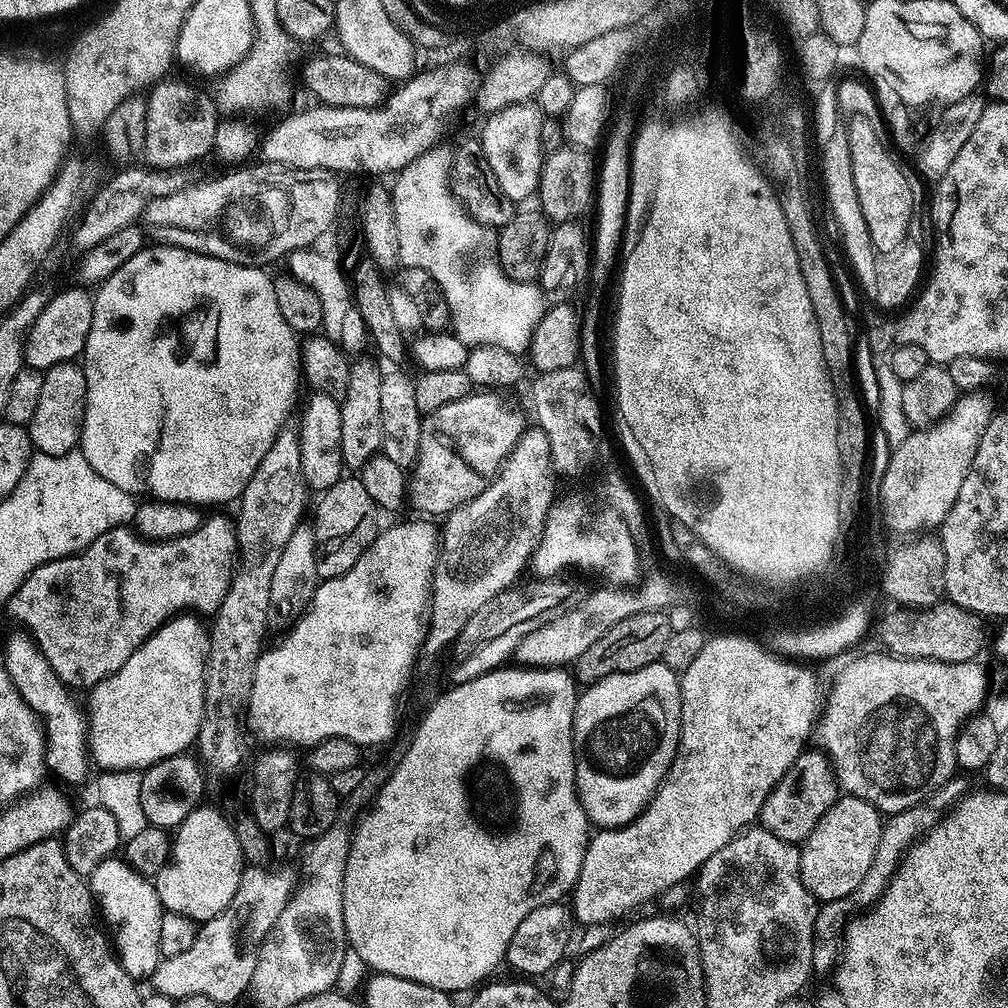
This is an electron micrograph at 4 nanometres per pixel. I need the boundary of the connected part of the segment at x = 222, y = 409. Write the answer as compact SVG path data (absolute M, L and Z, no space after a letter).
M156 242L153 245L153 248L152 245L145 246L141 252L134 254L134 258L130 258L130 262L126 262L126 266L114 270L114 274L110 274L110 278L106 278L103 284L95 289L92 301L94 318L90 322L90 334L86 338L86 346L82 353L82 367L86 374L86 406L84 407L84 425L80 431L78 448L79 451L83 452L86 462L90 462L90 466L94 466L94 470L98 474L102 474L102 478L106 478L106 482L114 482L114 486L118 486L118 490L140 494L140 491L145 488L148 491L147 495L153 500L169 500L179 504L205 506L204 504L228 504L231 500L233 503L239 501L240 495L246 490L246 482L250 482L250 478L254 478L254 470L258 470L258 462L262 462L262 458L266 458L266 450L270 450L270 445L274 443L274 438L278 438L278 430L289 419L288 411L291 410L292 403L296 400L296 376L298 380L298 373L300 372L298 334L293 328L286 326L286 318L282 318L282 310L278 310L278 298L274 295L273 277L271 275L268 277L264 273L267 271L263 267L226 262L222 258L198 254L173 244Z

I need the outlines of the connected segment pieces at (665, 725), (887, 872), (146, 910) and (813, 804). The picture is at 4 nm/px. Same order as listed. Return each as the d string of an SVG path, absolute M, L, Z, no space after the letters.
M662 662L642 666L633 672L615 672L598 682L587 685L576 697L576 709L574 710L574 722L572 723L572 737L574 738L574 750L576 751L576 795L580 797L584 813L589 821L597 829L621 828L636 816L652 801L652 796L658 790L658 786L664 780L665 774L670 770L672 759L678 746L680 737L680 676Z
M964 774L952 775L937 792L933 792L932 795L920 801L920 803L901 812L891 813L884 820L882 838L878 838L878 850L874 850L874 862L870 862L870 870L866 870L862 882L858 882L858 887L850 894L846 894L846 898L826 900L819 905L815 916L813 973L819 974L819 972L828 971L831 973L837 967L842 956L842 945L846 939L848 925L852 923L855 917L871 910L883 898L888 883L895 876L900 861L907 856L908 851L920 840L923 840L928 832L944 819L949 809L964 799L969 791L968 780L960 775Z
M120 858L102 862L102 866L98 866L98 870L87 877L87 882L98 905L99 915L110 933L120 965L137 982L143 981L143 976L144 979L151 978L162 959L158 950L158 938L165 913L155 883L133 871Z
M801 752L800 757L790 766L790 770L786 770L784 777L776 783L774 790L766 798L758 817L759 823L770 830L770 834L799 845L812 833L814 826L818 826L822 814L826 814L826 810L830 810L830 806L837 800L836 773L827 752Z

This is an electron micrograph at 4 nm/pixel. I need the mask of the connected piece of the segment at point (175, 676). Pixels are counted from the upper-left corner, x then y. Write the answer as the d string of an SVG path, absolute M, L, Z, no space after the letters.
M177 614L173 616L142 647L134 650L134 654L130 654L130 658L126 658L122 670L118 670L112 676L108 676L102 682L98 682L96 687L91 689L89 696L92 697L89 698L88 704L86 703L88 743L90 745L91 759L95 763L97 760L101 764L99 766L101 769L131 768L133 770L143 770L160 760L187 753L195 745L200 733L200 727L202 726L202 718L204 717L204 675L206 674L206 666L208 665L208 637L210 635L206 624L203 624L199 619L201 617L196 614Z

